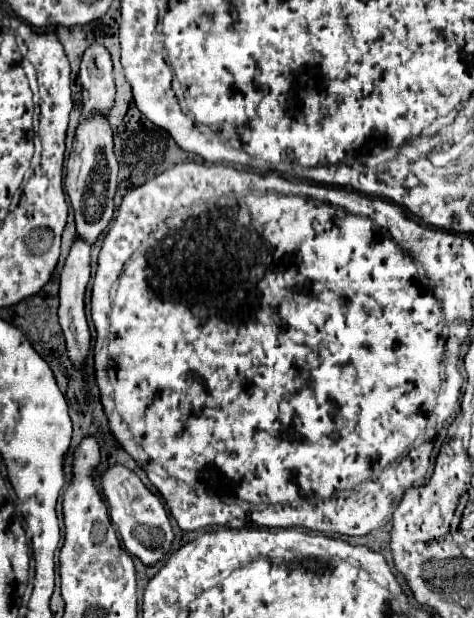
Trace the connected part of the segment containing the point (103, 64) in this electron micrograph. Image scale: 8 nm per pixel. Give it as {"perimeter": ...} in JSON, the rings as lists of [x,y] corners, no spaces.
{"perimeter":[[[95,42],[85,50],[79,82],[83,86],[83,114],[87,116],[91,110],[109,114],[115,98],[115,82],[111,56],[105,46]]]}

